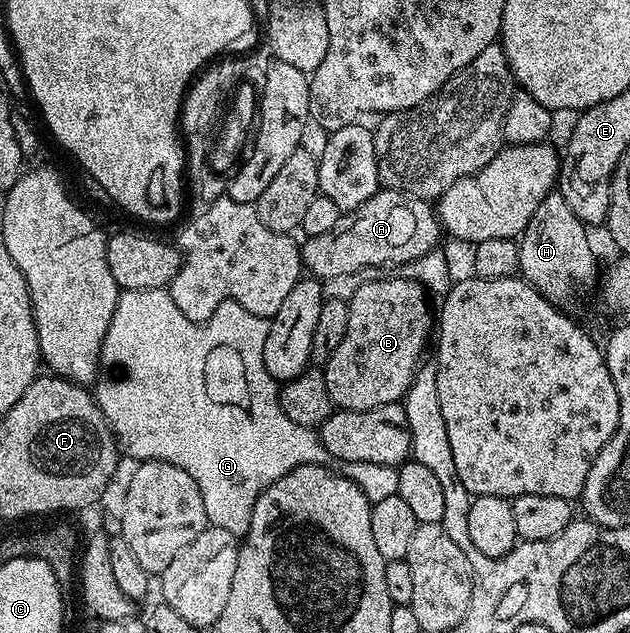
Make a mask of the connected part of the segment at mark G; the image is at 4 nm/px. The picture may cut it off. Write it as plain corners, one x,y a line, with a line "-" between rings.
160,287
159,289
139,289
138,291
121,291
117,297
115,313
111,317
111,325
103,337
101,346
101,358
99,360
99,378
96,380
95,398
99,409
105,415
105,420
109,422
109,427
117,440
117,446
122,452
125,451
133,458
133,461
148,461
157,459
161,463
170,463
183,473
187,473
199,485
199,493
203,497
203,509
209,518
208,526
227,529
227,533
238,537
244,537
247,529
251,525
251,513
253,506
259,496
267,488
279,481
291,469
303,465
325,465
330,462
327,449
323,449
321,436
312,427
295,425
287,413
283,413
279,398
278,380
272,379
267,373
267,365
263,365
263,341
267,341
269,332
269,320
251,314
243,305
239,305
233,299
225,299
215,309
215,313
207,323
191,323
183,313
179,313
179,305
171,301
168,290

